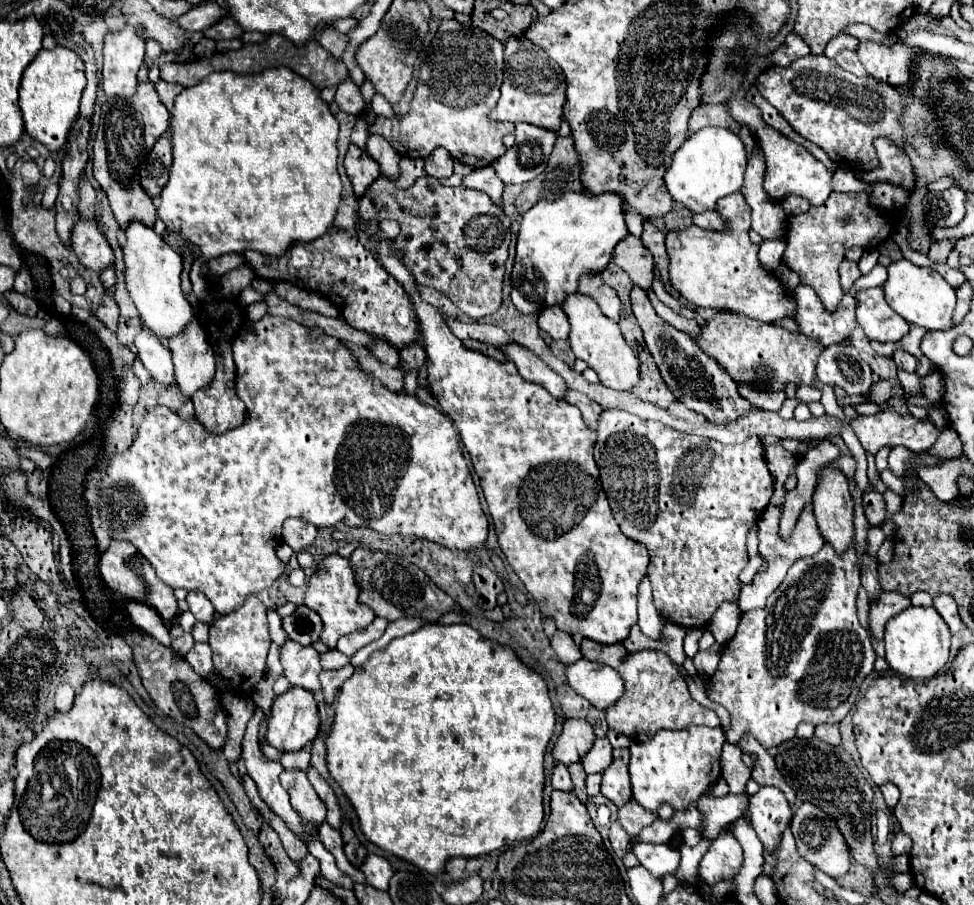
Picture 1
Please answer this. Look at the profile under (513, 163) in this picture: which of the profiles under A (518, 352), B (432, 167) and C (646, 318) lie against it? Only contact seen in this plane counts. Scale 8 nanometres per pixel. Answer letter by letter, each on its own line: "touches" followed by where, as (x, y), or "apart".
A: apart
B: apart
C: apart

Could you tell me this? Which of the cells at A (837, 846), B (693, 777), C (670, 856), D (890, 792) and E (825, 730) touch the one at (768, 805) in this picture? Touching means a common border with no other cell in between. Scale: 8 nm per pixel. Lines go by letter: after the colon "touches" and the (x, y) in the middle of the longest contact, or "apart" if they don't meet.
A: touches (791, 820)
B: apart
C: apart
D: apart
E: apart

